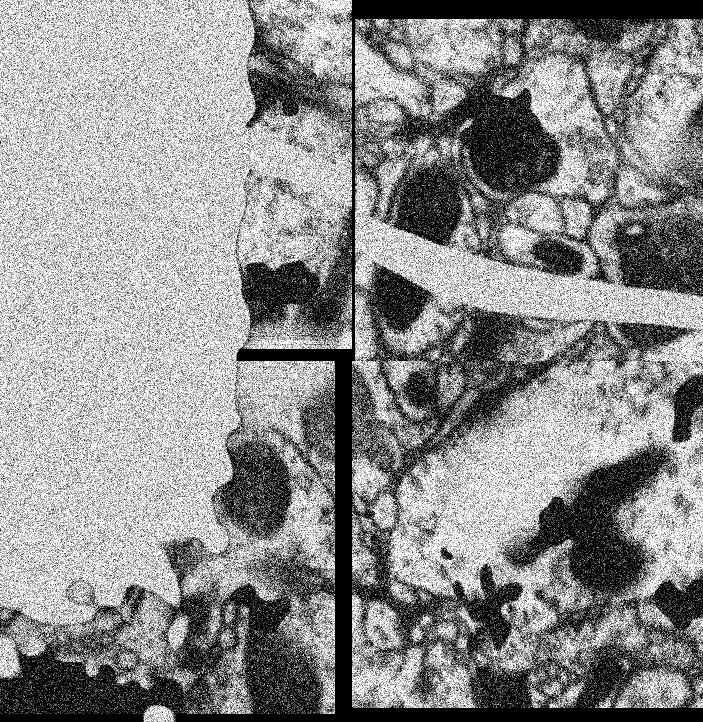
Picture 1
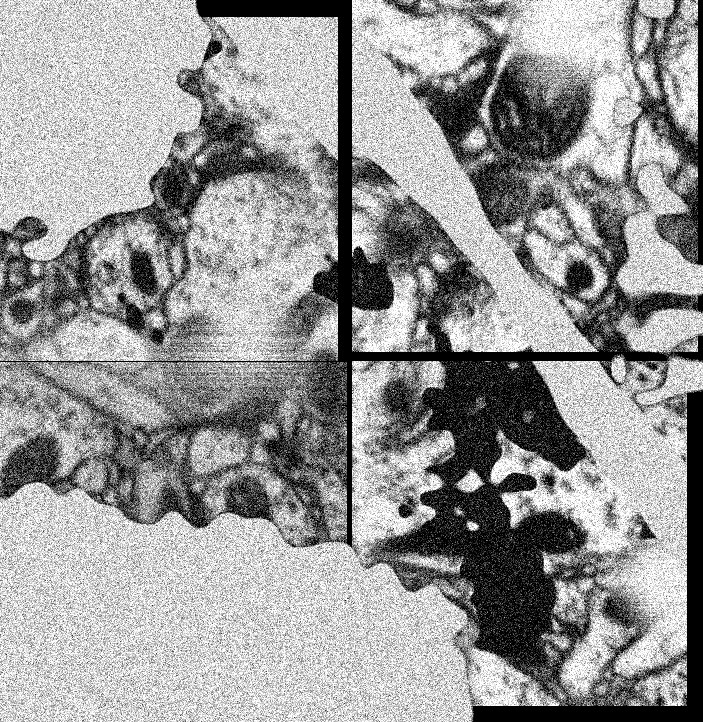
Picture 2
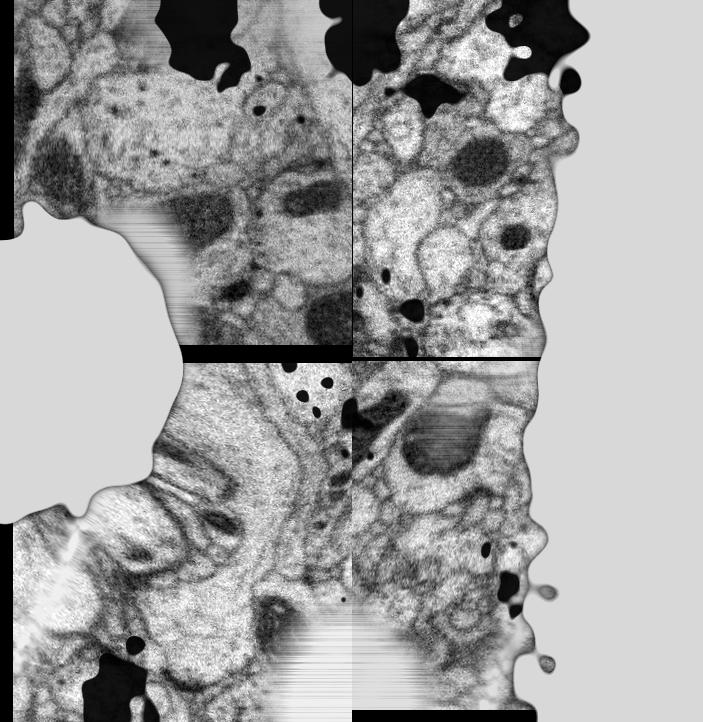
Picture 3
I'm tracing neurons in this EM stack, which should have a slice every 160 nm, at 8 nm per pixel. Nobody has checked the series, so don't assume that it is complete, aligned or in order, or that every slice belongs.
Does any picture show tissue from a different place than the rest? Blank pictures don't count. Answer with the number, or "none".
3

